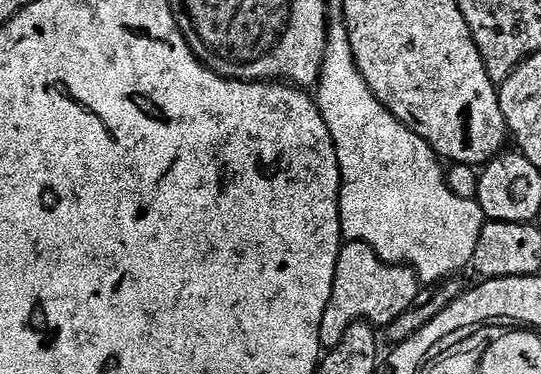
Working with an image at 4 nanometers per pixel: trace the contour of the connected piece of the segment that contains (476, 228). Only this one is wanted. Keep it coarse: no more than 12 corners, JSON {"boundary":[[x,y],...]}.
{"boundary":[[347,26],[314,99],[340,230],[428,286],[471,265],[484,211],[374,96]]}

